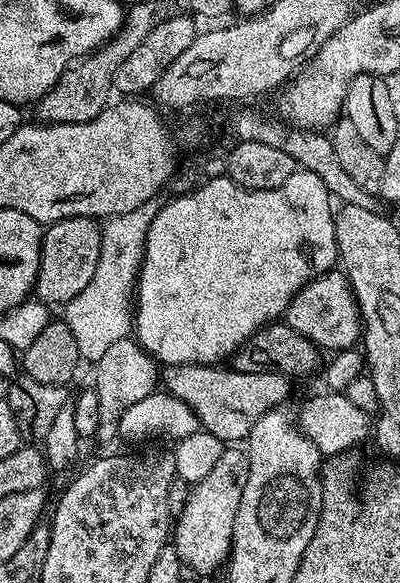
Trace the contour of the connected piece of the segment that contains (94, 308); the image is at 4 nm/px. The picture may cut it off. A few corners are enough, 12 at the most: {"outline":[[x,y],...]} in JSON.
{"outline":[[154,200],[104,219],[87,288],[64,303],[82,359],[130,337]]}

